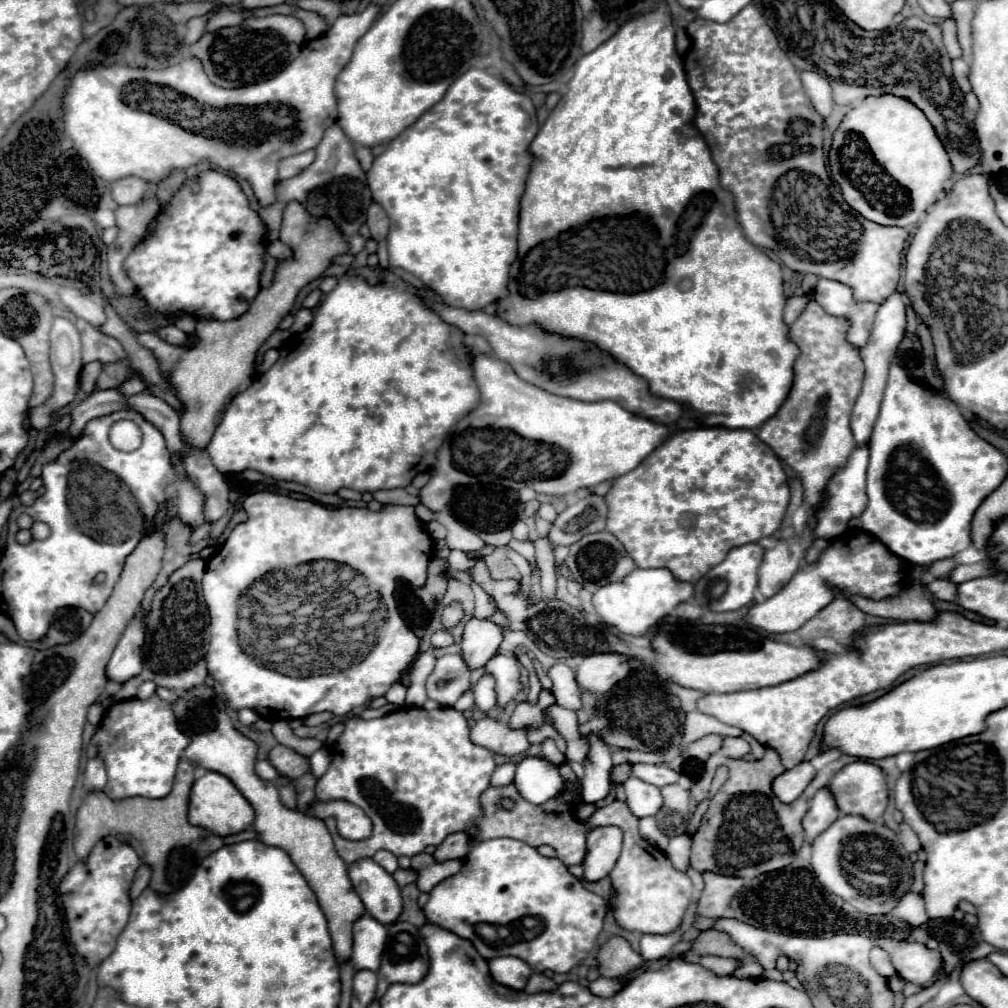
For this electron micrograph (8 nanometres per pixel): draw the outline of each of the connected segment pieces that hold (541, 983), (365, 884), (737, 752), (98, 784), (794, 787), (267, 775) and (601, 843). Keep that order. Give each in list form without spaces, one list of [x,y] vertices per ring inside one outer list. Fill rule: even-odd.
[[[532,974],[524,992],[528,992],[528,994],[540,994],[540,992],[556,990],[556,988],[558,988],[558,984],[552,978],[546,978],[544,974]]]
[[[358,860],[350,866],[350,880],[364,908],[382,924],[392,924],[402,912],[402,896],[394,878],[374,860]]]
[[[724,738],[724,744],[722,744],[720,752],[724,756],[730,756],[730,758],[742,758],[744,754],[750,752],[750,746],[742,738]]]
[[[100,756],[90,758],[86,764],[84,776],[86,776],[86,790],[104,790],[106,780],[108,780],[104,760]]]
[[[800,762],[796,768],[790,768],[778,778],[774,778],[772,792],[780,802],[790,804],[804,792],[804,788],[810,784],[814,774],[816,770],[810,766],[810,762]]]
[[[260,760],[260,762],[256,764],[256,774],[258,774],[260,778],[264,778],[264,780],[278,780],[278,778],[280,778],[280,772],[278,772],[268,760]]]
[[[614,826],[594,828],[594,832],[590,832],[588,836],[588,852],[582,862],[584,880],[598,882],[606,878],[620,856],[620,848],[622,848],[620,828]]]

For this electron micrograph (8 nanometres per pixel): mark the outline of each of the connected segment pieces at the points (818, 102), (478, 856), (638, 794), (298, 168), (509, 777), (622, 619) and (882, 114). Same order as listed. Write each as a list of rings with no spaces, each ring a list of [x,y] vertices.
[[[800,72],[802,86],[810,102],[814,104],[816,112],[820,116],[828,116],[832,112],[834,100],[832,100],[832,88],[824,76],[818,76],[818,72]]]
[[[494,838],[474,844],[464,858],[462,870],[430,890],[424,914],[428,922],[472,942],[484,960],[516,956],[526,960],[536,972],[570,972],[592,952],[606,908],[606,902],[594,892],[588,892],[558,858],[546,858],[534,846],[514,838]]]
[[[630,776],[624,782],[624,790],[626,790],[626,804],[638,818],[654,816],[658,812],[658,808],[662,808],[660,788],[654,784],[648,784],[644,780]]]
[[[304,152],[304,154],[298,154],[298,156],[290,156],[290,160],[282,160],[282,164],[278,166],[280,180],[288,180],[288,178],[298,176],[298,174],[300,174],[302,170],[306,170],[312,162],[314,162],[312,152]]]
[[[504,762],[500,764],[494,774],[492,774],[492,784],[494,786],[504,786],[510,784],[514,780],[514,772],[516,772],[516,764],[514,762]]]
[[[636,568],[622,582],[614,582],[608,584],[606,588],[600,588],[592,598],[592,604],[606,624],[616,626],[620,632],[630,636],[644,636],[680,602],[690,600],[692,594],[694,588],[688,582],[676,582],[672,572],[666,568],[656,568],[656,570]]]
[[[870,96],[854,106],[834,134],[828,162],[850,208],[882,226],[916,224],[952,176],[946,150],[926,116],[898,96]]]

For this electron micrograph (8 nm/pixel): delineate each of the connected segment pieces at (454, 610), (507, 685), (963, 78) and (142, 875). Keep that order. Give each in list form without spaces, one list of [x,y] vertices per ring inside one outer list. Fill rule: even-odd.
[[[450,604],[446,610],[444,610],[444,628],[452,628],[458,620],[462,618],[462,610],[458,604]]]
[[[502,654],[492,656],[484,668],[486,668],[486,674],[492,674],[496,678],[496,692],[498,692],[500,706],[504,706],[520,692],[522,688],[520,670],[516,666],[514,656],[502,656]]]
[[[954,58],[952,60],[952,68],[954,68],[954,80],[960,86],[962,92],[970,92],[970,84],[968,84],[968,74],[970,74],[970,66],[966,60],[962,58]]]
[[[142,864],[138,868],[138,872],[136,872],[136,878],[134,878],[134,884],[132,884],[132,890],[130,890],[130,896],[132,898],[138,898],[142,894],[142,890],[148,888],[150,876],[152,876],[152,868],[148,864]]]

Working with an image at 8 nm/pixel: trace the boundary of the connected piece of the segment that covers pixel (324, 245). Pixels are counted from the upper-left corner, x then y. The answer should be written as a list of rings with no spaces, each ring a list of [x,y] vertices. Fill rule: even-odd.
[[[288,202],[288,206],[284,208],[280,240],[290,246],[292,258],[278,262],[272,284],[268,288],[260,288],[260,292],[254,300],[250,300],[248,310],[242,316],[234,320],[198,318],[198,340],[190,348],[172,346],[156,334],[136,334],[138,342],[156,354],[162,372],[170,378],[170,384],[176,388],[178,398],[184,404],[182,434],[196,448],[208,446],[230,400],[252,384],[256,374],[256,352],[262,346],[262,342],[278,328],[280,320],[292,310],[298,292],[312,280],[320,278],[336,256],[348,252],[348,240],[340,232],[338,224],[330,218],[310,216],[300,202]]]

